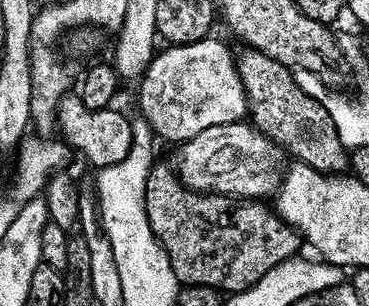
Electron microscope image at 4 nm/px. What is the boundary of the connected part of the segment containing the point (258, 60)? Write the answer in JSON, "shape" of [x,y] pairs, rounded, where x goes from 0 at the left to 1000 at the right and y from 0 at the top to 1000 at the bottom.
{"shape":[[[678,160],[645,170],[642,216],[653,278],[669,307],[678,399],[715,448],[737,454],[775,503],[780,493],[791,523],[862,559],[930,565],[943,556],[946,493],[927,474],[894,359],[808,284],[791,222],[762,212],[718,173]]]}

